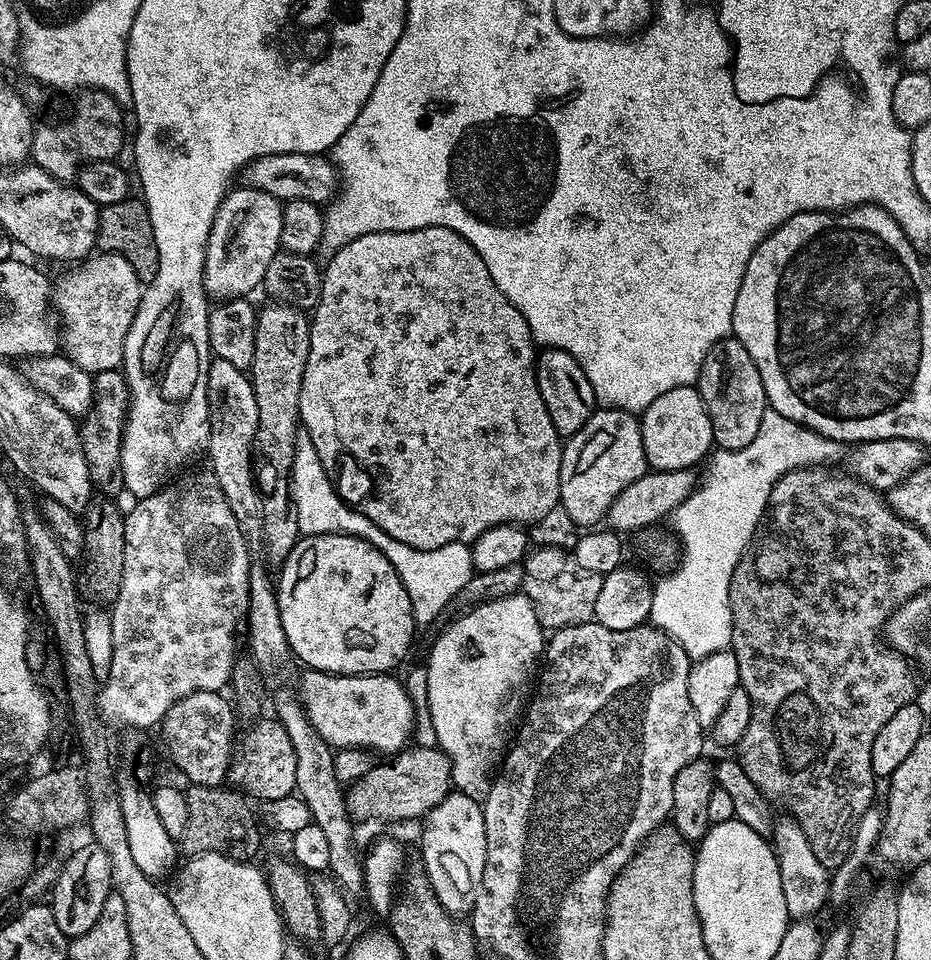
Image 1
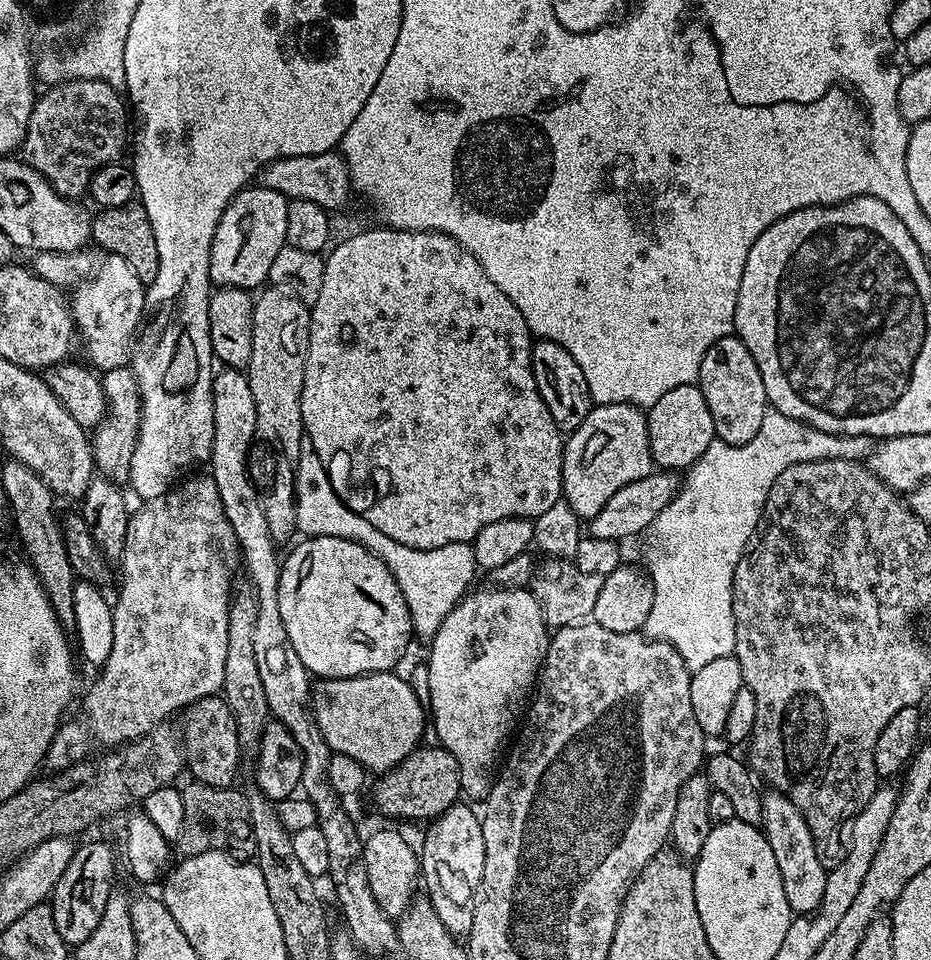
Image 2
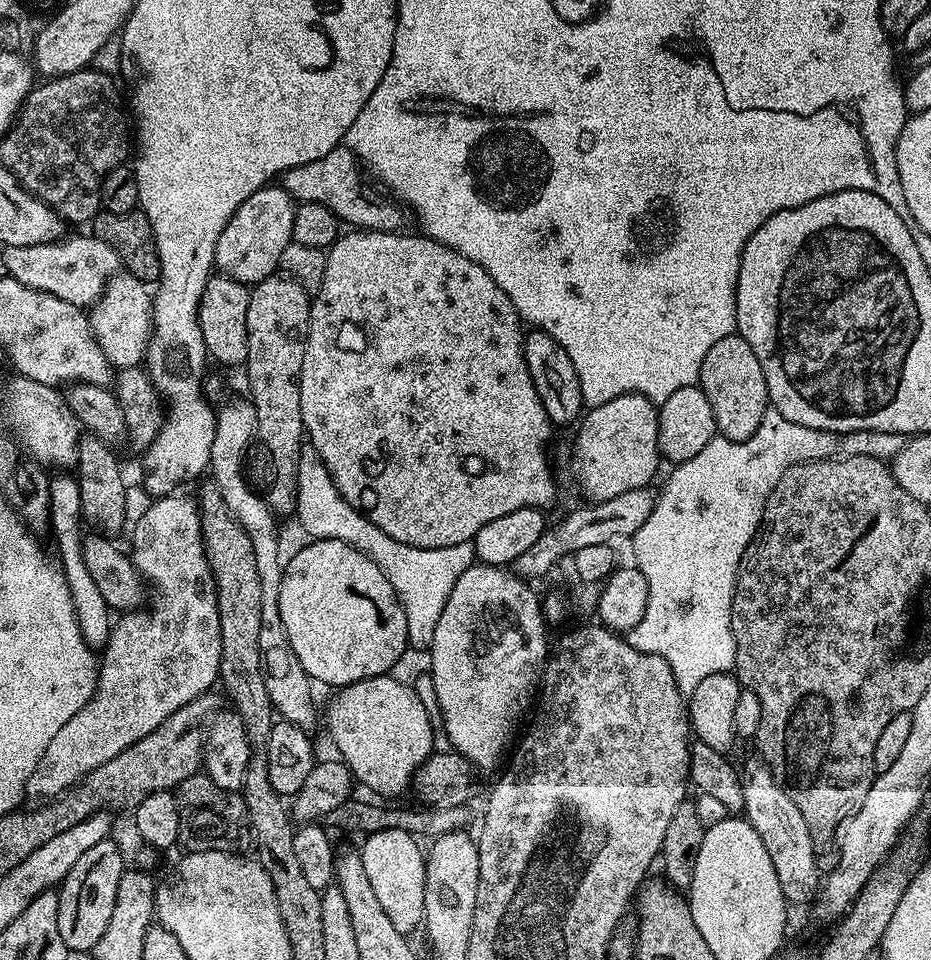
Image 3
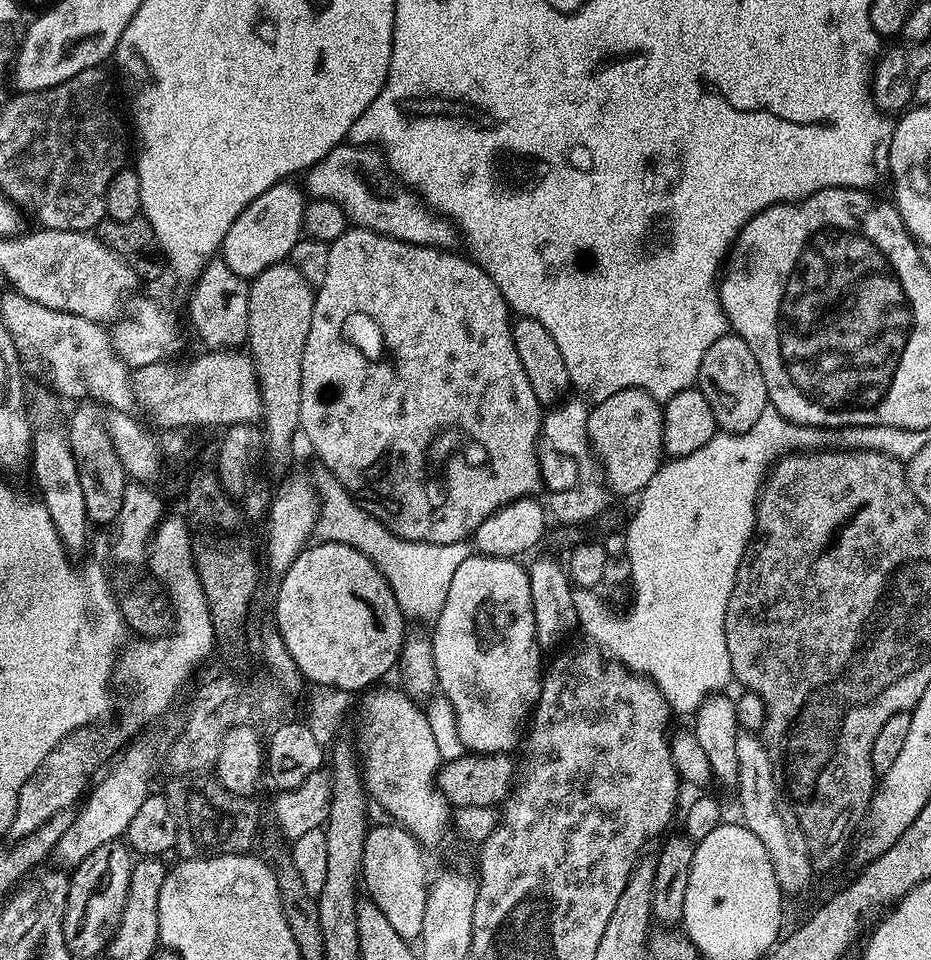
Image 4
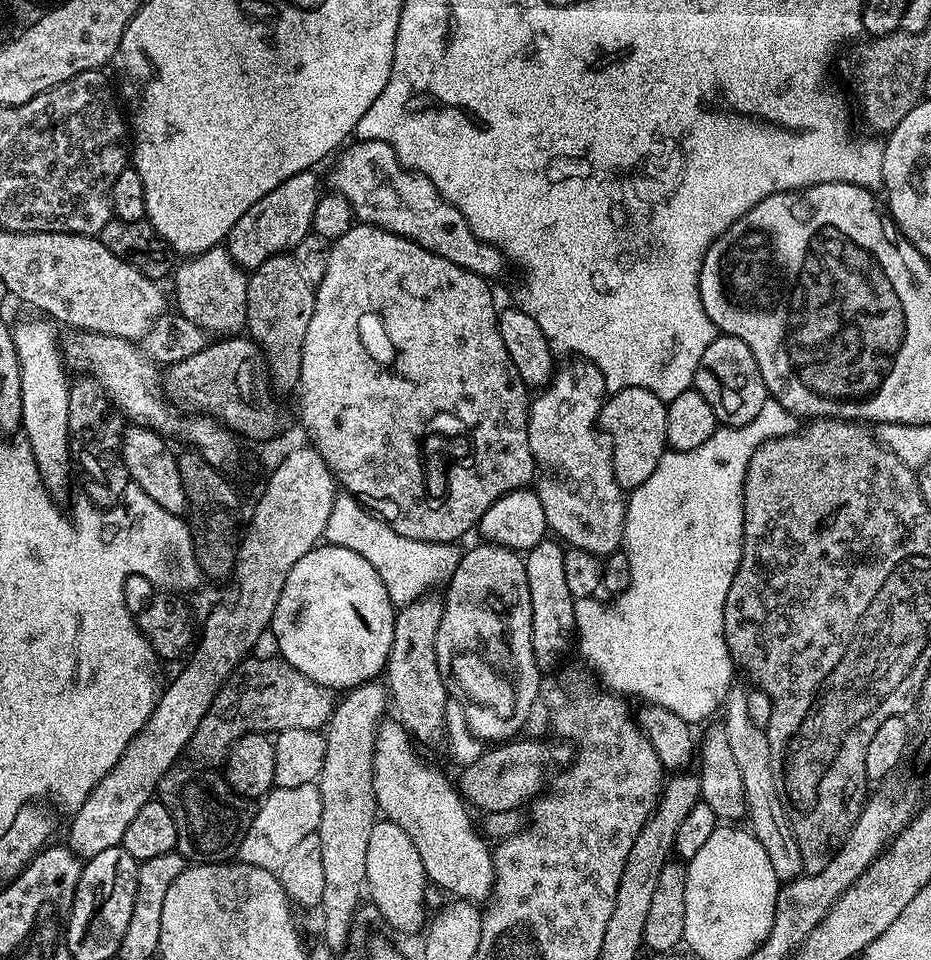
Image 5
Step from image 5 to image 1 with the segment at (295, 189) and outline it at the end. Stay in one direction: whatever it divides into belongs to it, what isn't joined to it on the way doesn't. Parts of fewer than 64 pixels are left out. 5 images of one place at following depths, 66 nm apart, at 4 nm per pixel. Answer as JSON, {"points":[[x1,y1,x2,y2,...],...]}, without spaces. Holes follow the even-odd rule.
{"points":[[233,187,221,200,204,248,204,290,216,302,251,297,251,292,263,285,270,258,281,251,284,204,262,190,239,187]]}

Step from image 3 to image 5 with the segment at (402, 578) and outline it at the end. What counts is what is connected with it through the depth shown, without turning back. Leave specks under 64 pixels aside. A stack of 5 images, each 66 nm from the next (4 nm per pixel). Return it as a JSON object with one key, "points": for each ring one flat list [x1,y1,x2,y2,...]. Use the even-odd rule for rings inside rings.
{"points":[[347,494,337,495,334,510,330,510,330,518,326,521,324,540,346,550,354,550,354,554,362,554,362,558,378,570,378,578,382,578,386,594,390,594,397,606,429,595,435,584,443,585,454,574,462,555,461,545,456,542,435,544,398,534,398,530,391,528,375,512,369,512,356,497]]}

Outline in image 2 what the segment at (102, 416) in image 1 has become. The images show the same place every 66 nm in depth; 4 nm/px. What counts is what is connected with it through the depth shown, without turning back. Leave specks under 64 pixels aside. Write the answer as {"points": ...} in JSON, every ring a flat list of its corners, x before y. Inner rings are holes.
{"points":[[131,367,115,368,100,376,100,385,104,391,104,401,108,410,99,424,90,432,92,462,95,471,114,484,128,484,128,467,134,450,136,435,140,429,140,391]]}

